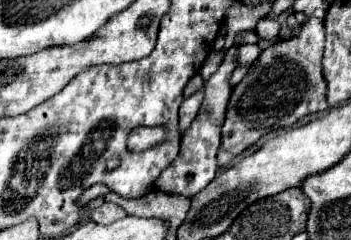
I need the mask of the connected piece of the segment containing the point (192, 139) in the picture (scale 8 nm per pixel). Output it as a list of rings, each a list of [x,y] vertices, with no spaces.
[[[232,46],[224,54],[224,60],[218,66],[218,70],[208,78],[202,110],[198,112],[198,116],[194,118],[194,122],[190,124],[190,128],[182,136],[182,146],[180,146],[178,158],[155,181],[155,189],[166,192],[166,194],[180,194],[180,196],[188,196],[190,198],[190,196],[198,194],[200,190],[204,190],[206,184],[214,178],[214,174],[218,170],[216,152],[220,148],[220,126],[224,122],[226,106],[228,106],[230,92],[232,92],[230,76],[232,76],[232,72],[236,68],[236,58],[238,58],[238,46]]]

